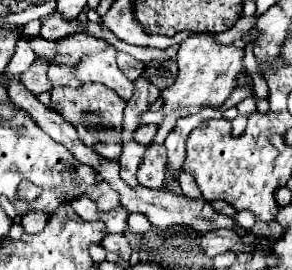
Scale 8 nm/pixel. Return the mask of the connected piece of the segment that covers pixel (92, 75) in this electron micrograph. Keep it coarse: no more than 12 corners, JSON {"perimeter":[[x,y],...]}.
{"perimeter":[[117,51],[85,57],[73,71],[81,83],[101,83],[127,101],[133,81],[121,73]]}

